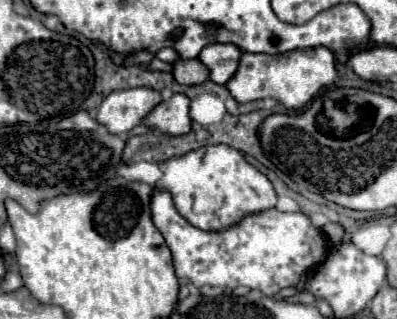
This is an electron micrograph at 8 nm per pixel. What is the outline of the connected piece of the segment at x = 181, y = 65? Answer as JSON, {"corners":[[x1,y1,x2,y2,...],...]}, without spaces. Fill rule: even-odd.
{"corners":[[178,59,172,63,172,75,180,85,196,85,208,79,208,69,198,59]]}

